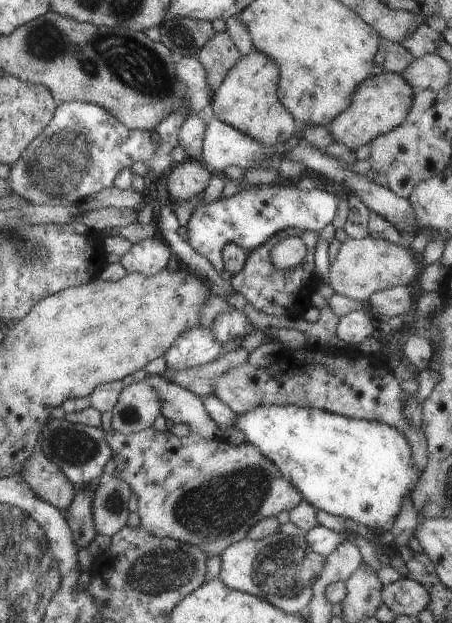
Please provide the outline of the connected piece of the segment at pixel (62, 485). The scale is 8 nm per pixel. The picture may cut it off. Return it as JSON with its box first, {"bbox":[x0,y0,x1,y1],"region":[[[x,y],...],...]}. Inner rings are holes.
{"bbox":[20,449,77,513],"region":[[[40,449],[26,461],[20,474],[43,501],[48,501],[63,513],[73,503],[77,487]]]}

